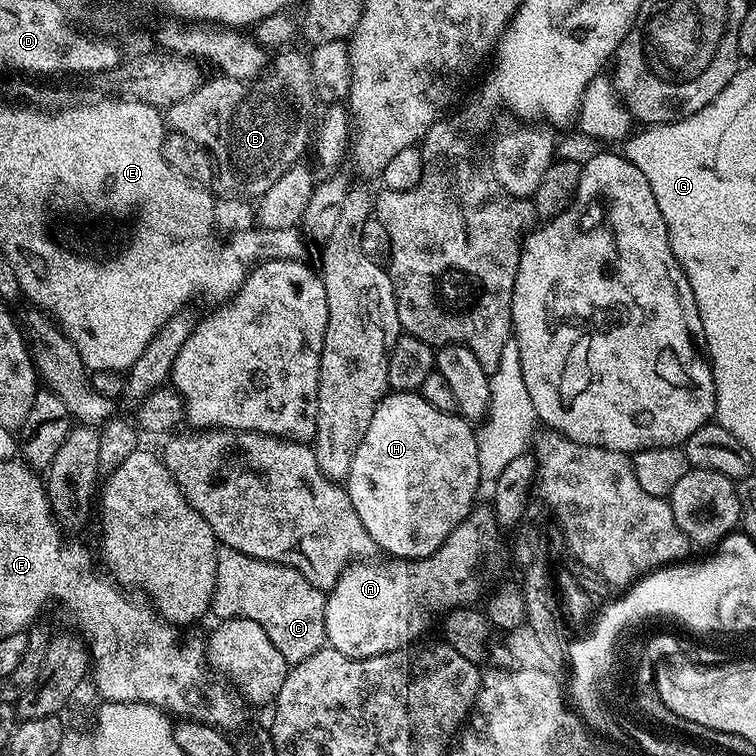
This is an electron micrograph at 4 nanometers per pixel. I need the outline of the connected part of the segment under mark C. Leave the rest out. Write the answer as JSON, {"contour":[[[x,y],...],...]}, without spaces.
{"contour":[[[221,547],[216,554],[216,585],[212,594],[211,615],[220,620],[246,618],[250,622],[258,622],[266,630],[266,638],[274,642],[278,654],[288,660],[289,665],[310,658],[322,647],[325,647],[328,635],[324,625],[325,589],[314,586],[298,574],[289,564],[275,564],[258,558],[250,558],[233,548]]]}

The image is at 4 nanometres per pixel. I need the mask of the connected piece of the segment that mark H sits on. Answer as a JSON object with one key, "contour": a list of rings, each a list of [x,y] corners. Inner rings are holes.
{"contour":[[[393,390],[389,391],[374,410],[374,418],[370,418],[370,426],[366,426],[366,434],[362,434],[362,442],[358,442],[354,450],[354,462],[350,462],[350,474],[346,481],[350,502],[354,502],[354,510],[358,510],[358,518],[362,518],[362,526],[366,526],[366,534],[370,534],[370,538],[376,543],[381,553],[389,552],[387,554],[389,557],[401,560],[421,560],[434,554],[434,550],[438,550],[438,546],[442,546],[442,542],[446,542],[449,534],[468,517],[469,512],[473,511],[472,499],[476,496],[476,487],[481,487],[481,484],[478,470],[478,446],[473,425],[460,414],[443,412],[430,406],[430,402],[426,402],[426,398],[421,396],[419,391],[397,392]]]}

